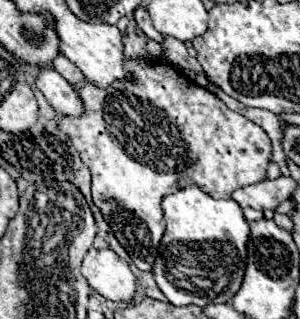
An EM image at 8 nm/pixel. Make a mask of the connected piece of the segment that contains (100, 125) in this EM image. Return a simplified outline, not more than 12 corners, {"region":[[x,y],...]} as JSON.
{"region":[[159,60],[61,116],[139,270],[161,200],[265,180],[271,140]]}

